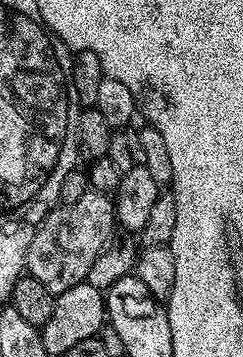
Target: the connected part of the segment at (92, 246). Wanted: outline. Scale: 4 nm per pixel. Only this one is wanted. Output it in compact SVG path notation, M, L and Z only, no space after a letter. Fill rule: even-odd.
M88 190L85 194L81 194L81 198L77 198L77 202L60 203L52 208L51 213L35 229L33 242L29 242L27 251L26 275L37 278L37 282L41 282L41 286L45 286L45 290L49 290L55 297L72 286L84 283L93 262L97 262L97 258L107 247L116 228L115 201L108 193Z

